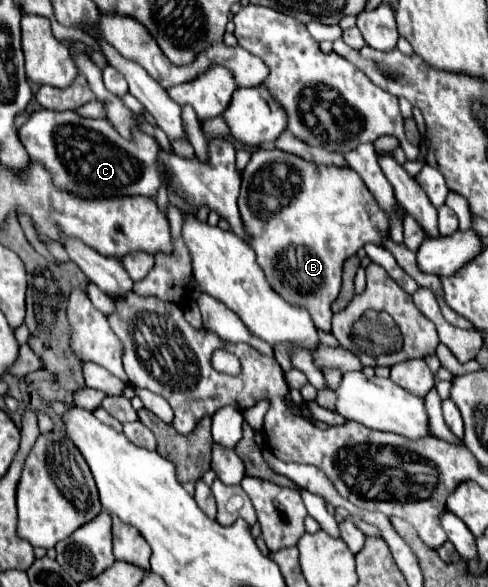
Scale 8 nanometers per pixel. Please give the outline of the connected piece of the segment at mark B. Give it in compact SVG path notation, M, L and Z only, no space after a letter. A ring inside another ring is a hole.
M276 148L254 150L248 166L242 172L242 192L238 206L244 226L252 236L250 246L254 248L258 264L266 272L272 288L276 288L276 292L280 292L284 300L306 308L314 324L320 330L330 332L330 306L338 298L342 286L342 264L368 242L382 246L386 240L384 236L390 234L390 220L366 188L364 180L350 168L336 168L326 164L318 166Z

